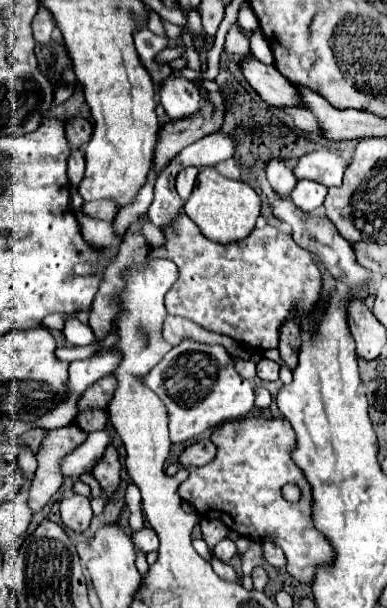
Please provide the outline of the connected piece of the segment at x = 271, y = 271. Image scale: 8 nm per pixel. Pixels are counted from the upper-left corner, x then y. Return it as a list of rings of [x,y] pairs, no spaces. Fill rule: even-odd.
[[[180,216],[176,228],[166,234],[166,246],[150,250],[150,256],[164,256],[180,268],[180,276],[174,282],[174,288],[166,294],[166,310],[172,316],[188,318],[200,324],[206,330],[226,334],[236,342],[244,342],[252,348],[276,348],[278,346],[278,328],[290,316],[306,316],[320,298],[320,270],[310,252],[300,248],[292,234],[284,234],[274,226],[254,228],[248,238],[234,244],[218,244],[208,240],[200,228],[188,218]]]

